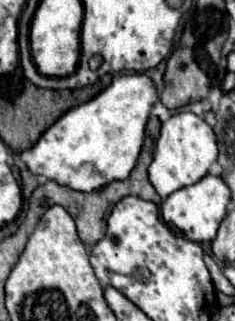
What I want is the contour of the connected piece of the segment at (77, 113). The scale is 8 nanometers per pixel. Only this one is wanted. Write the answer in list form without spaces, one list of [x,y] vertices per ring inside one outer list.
[[[146,73],[120,75],[92,101],[66,111],[44,131],[32,149],[20,153],[20,161],[24,161],[32,173],[44,175],[74,191],[96,191],[112,181],[128,179],[138,161],[146,121],[156,101],[156,85]]]

